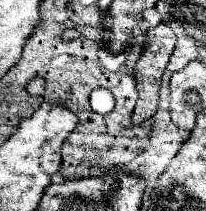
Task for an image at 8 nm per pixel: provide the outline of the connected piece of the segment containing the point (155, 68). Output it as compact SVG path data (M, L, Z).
M159 25L157 29L149 31L149 43L135 65L139 99L133 111L133 125L141 125L157 113L161 75L169 63L175 45L177 35L167 25Z

